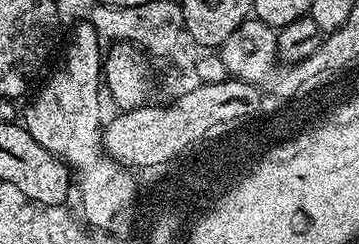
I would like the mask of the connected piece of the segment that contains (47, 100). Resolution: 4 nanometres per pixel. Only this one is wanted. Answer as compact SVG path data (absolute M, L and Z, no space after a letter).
M90 21L77 22L71 27L64 63L48 78L48 83L31 95L32 103L22 110L24 129L55 158L60 159L74 175L74 186L80 190L79 207L83 219L94 228L103 228L117 212L129 209L129 198L138 178L121 162L108 157L103 145L100 122L102 98L102 39Z

